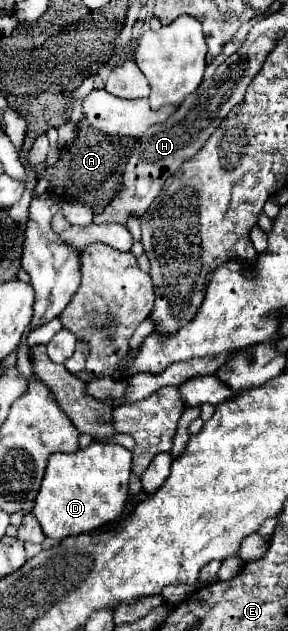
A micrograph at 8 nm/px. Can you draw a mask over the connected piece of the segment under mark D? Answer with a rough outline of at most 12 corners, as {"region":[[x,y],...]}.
{"region":[[54,453],[32,509],[66,539],[118,519],[132,453]]}

